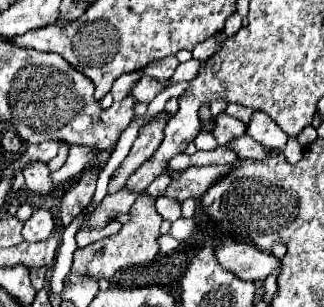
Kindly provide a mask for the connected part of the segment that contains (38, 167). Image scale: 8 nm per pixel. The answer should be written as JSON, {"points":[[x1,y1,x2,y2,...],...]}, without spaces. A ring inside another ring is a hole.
{"points":[[26,164,24,168,26,188,38,194,52,194,54,184,50,180,50,170,46,164]]}

